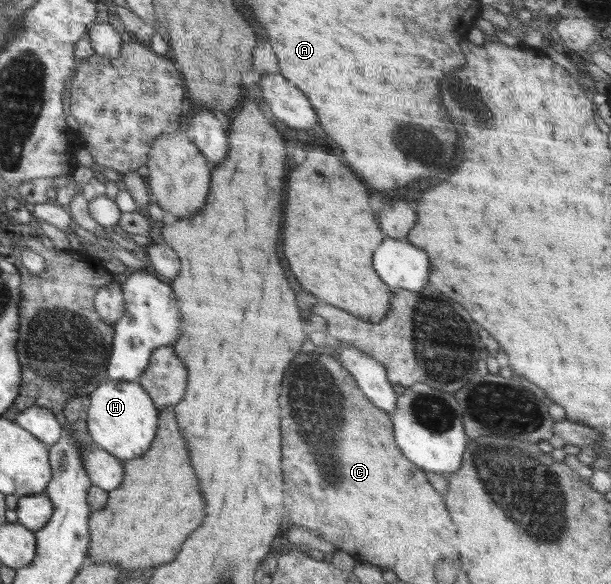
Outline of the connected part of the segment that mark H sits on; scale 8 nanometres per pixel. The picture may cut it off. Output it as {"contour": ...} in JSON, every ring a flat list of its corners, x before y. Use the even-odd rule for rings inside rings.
{"contour":[[110,380,110,382,99,384,98,388,88,397,90,398,90,406,87,412,86,429,90,439,99,447,112,453,112,456,121,461,141,457,150,448,158,430,159,410,155,407,151,396,138,381]]}

